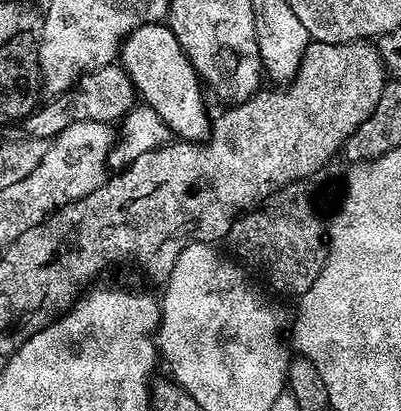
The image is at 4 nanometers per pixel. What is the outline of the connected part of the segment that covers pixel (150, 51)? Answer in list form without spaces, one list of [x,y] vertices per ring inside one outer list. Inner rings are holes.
[[[169,23],[144,24],[131,30],[121,45],[120,63],[128,78],[132,78],[141,103],[154,108],[178,140],[201,142],[209,136],[212,116],[206,113],[203,83],[188,54],[176,42]]]

